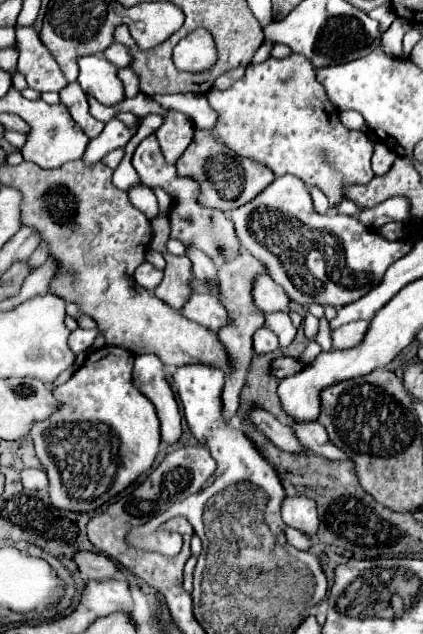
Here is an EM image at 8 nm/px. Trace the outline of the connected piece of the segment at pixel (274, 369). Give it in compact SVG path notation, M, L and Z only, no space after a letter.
M280 356L276 360L272 360L270 364L270 374L276 376L276 378L286 378L286 376L292 376L296 372L302 370L302 364L296 360L296 358L286 358L286 356Z

